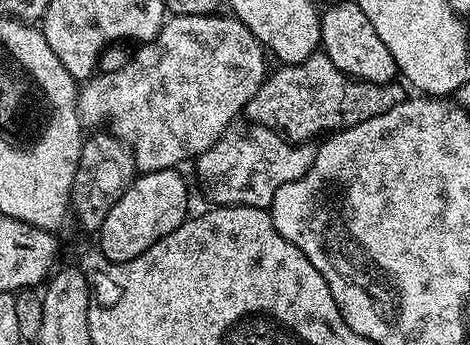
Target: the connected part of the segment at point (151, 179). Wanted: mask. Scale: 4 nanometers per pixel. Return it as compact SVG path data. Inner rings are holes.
M168 167L138 174L123 197L115 201L111 213L107 213L103 221L99 232L100 254L111 263L126 263L139 257L139 253L151 249L151 245L167 237L167 233L179 229L179 225L190 214L189 187L181 173L180 170Z

